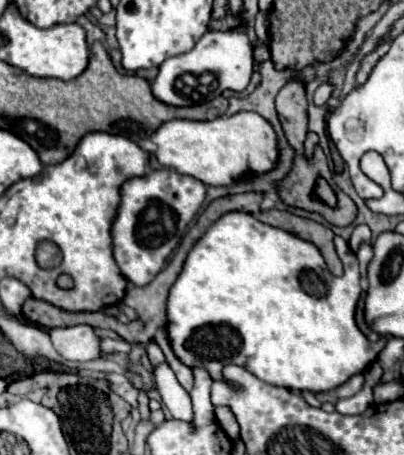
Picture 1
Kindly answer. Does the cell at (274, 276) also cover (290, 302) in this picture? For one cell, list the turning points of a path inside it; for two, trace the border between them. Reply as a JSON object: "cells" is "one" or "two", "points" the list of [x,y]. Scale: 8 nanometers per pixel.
{"cells":"one","points":[[276,292]]}

